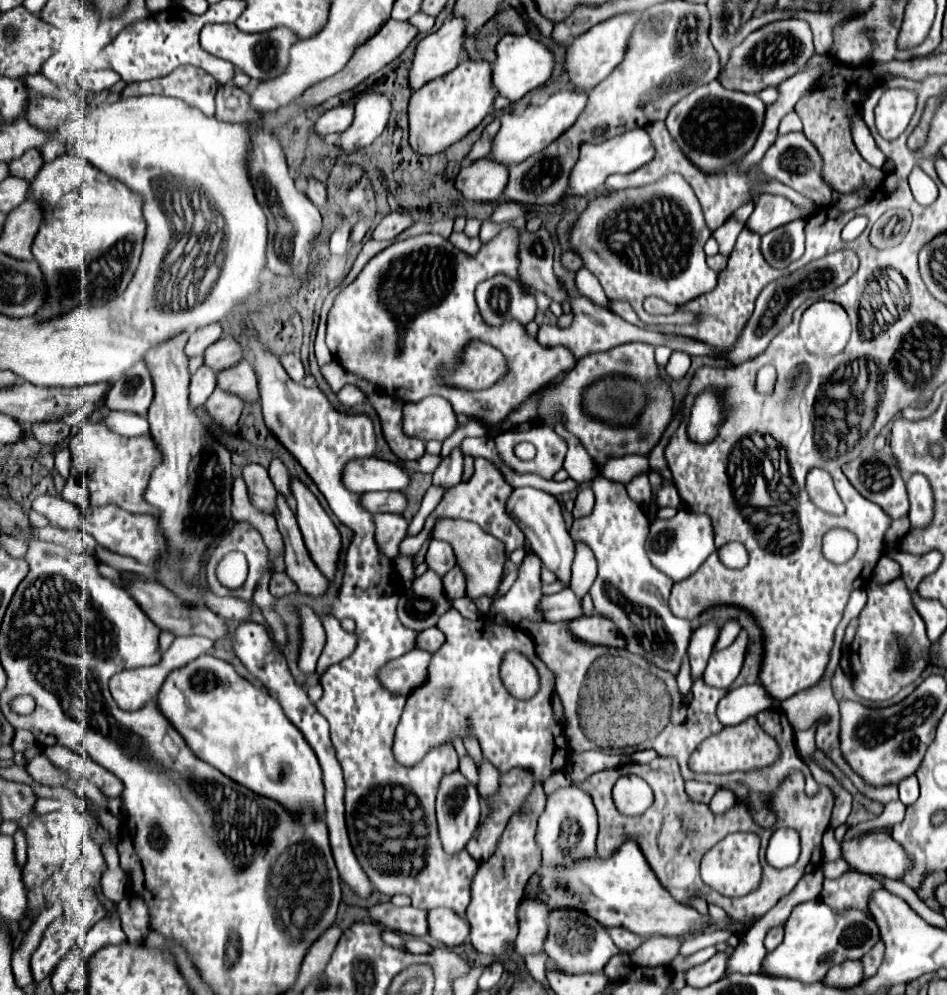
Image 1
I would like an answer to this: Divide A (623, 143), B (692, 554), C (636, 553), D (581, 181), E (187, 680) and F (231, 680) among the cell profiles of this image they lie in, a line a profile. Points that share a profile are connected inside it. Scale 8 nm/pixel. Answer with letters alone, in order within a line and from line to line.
A D
B
C
E F

